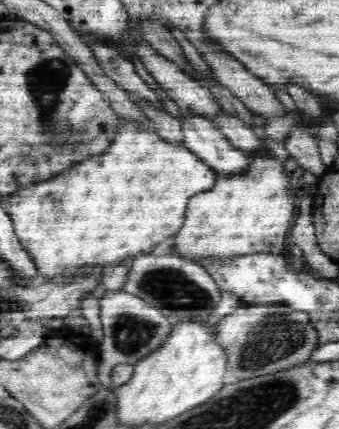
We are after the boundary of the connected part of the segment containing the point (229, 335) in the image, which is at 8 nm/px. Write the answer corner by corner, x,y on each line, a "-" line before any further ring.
242,304
213,325
213,337
227,355
226,381
245,380
295,366
310,360
310,353
320,345
317,331
310,326
309,313
294,310
286,304

